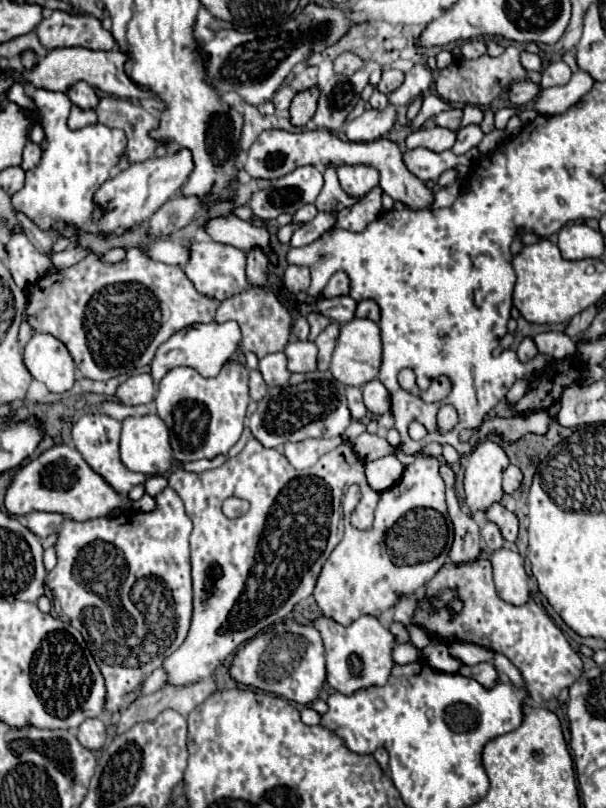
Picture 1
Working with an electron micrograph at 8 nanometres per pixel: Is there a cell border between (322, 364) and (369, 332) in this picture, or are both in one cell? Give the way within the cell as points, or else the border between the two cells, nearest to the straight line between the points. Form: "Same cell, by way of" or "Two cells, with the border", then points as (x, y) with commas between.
Two cells, with the border (329, 370), (329, 365), (331, 364), (333, 351), (335, 350), (335, 345), (337, 342), (337, 337), (340, 333), (340, 324)

